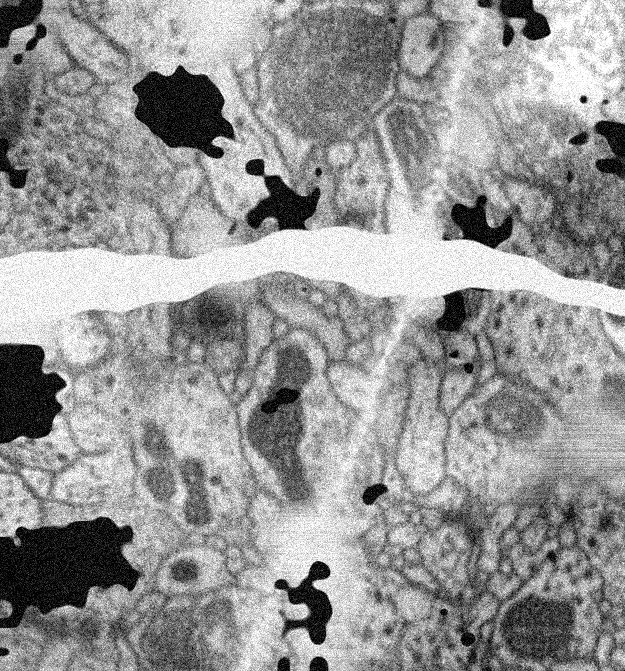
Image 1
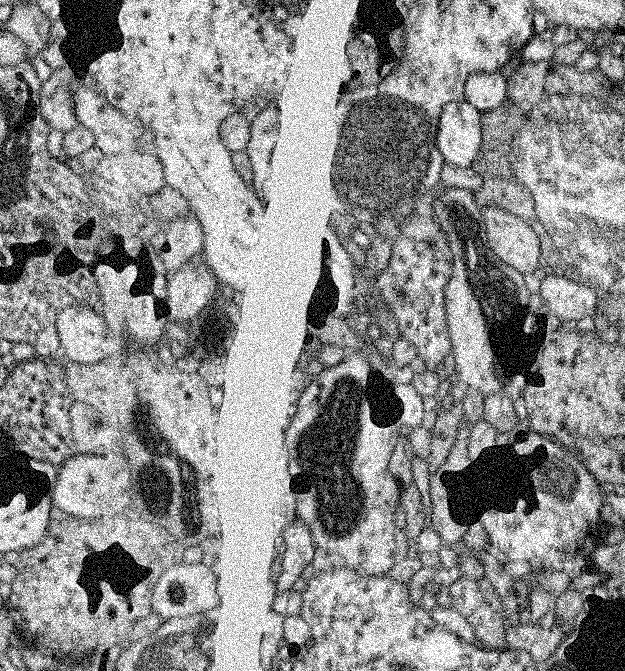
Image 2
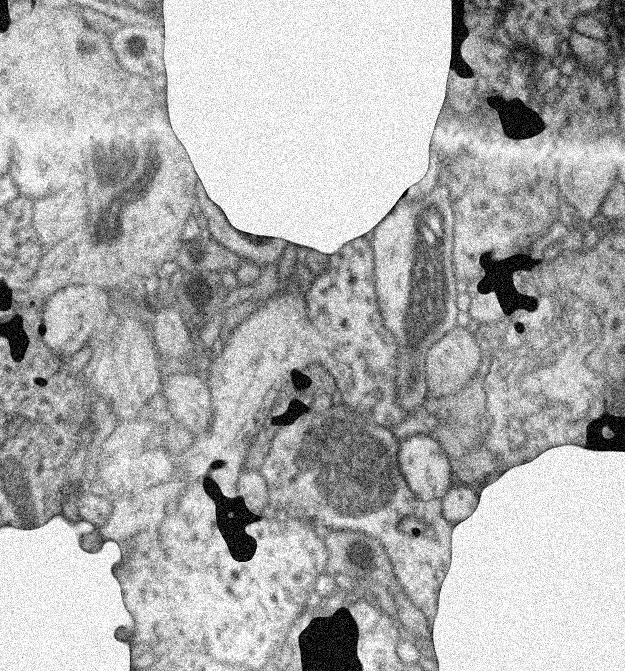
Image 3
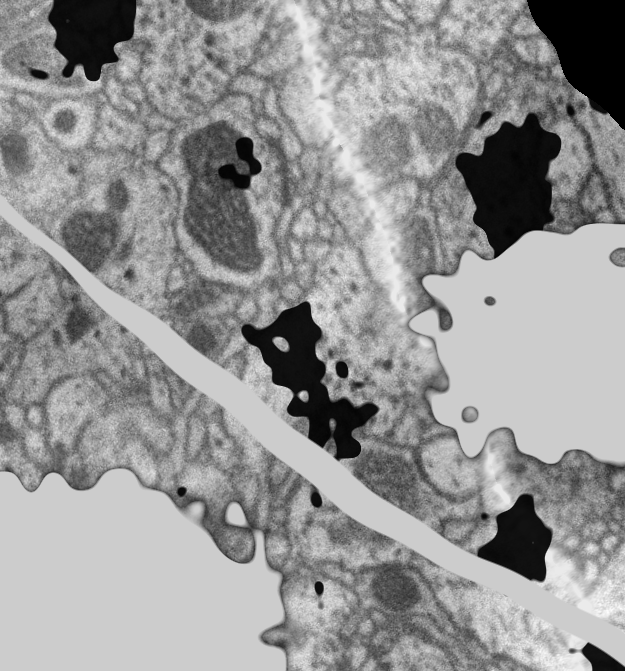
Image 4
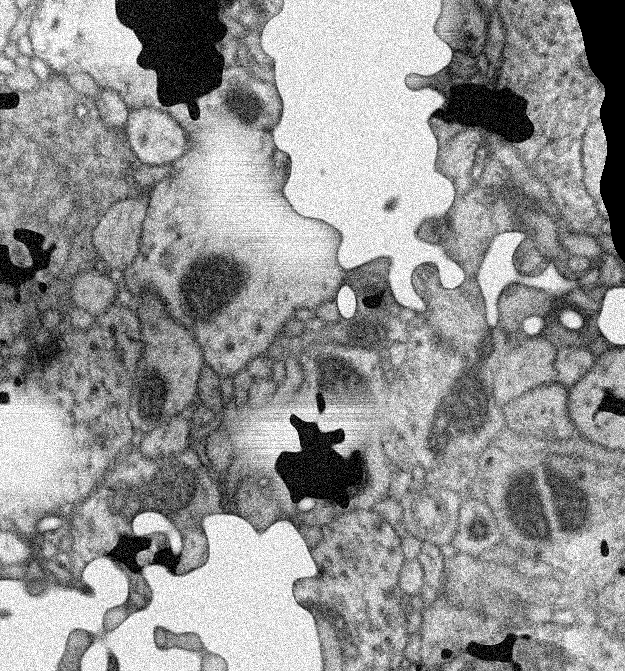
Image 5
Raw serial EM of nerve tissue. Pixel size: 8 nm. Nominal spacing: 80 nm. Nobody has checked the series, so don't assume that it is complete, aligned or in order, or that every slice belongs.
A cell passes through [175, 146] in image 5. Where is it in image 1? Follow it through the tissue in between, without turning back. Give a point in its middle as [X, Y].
[424, 36]

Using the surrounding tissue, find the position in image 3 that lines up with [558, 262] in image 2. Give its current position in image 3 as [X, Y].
[493, 330]

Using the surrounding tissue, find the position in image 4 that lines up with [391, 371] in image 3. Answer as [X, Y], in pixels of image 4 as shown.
[404, 380]

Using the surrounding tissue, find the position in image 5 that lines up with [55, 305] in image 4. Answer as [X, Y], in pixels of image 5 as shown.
[502, 364]

